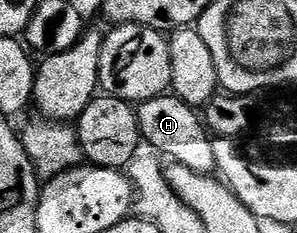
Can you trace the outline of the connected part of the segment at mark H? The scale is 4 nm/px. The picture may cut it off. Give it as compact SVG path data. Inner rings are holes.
M165 93L157 99L139 104L136 107L136 116L140 126L140 138L147 146L149 143L153 147L149 147L153 152L161 156L169 155L172 163L185 163L190 169L203 175L212 175L216 171L213 136L202 122L197 108L186 105L171 93Z

